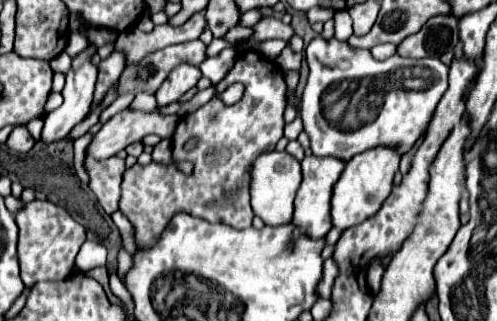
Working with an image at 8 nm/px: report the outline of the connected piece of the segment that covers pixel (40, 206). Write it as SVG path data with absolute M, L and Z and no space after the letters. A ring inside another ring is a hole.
M36 199L32 203L26 203L24 209L16 213L16 223L20 227L20 271L26 287L32 287L38 281L62 281L74 271L74 259L86 241L86 233L84 227L66 209L50 201Z

